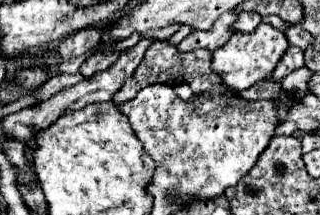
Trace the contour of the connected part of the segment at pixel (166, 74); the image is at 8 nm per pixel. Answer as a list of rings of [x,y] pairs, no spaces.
[[[153,41],[149,45],[149,49],[145,51],[143,61],[135,69],[135,73],[131,75],[131,79],[113,97],[113,103],[129,101],[129,99],[135,97],[135,93],[141,87],[147,87],[147,85],[153,85],[153,83],[165,83],[165,85],[179,85],[179,83],[183,83],[185,81],[185,73],[191,73],[195,61],[203,61],[203,89],[209,89],[211,85],[221,83],[221,75],[213,73],[213,69],[211,69],[211,51],[209,49],[195,49],[195,51],[189,51],[189,53],[181,53],[177,49],[177,45],[171,45],[169,41]]]

